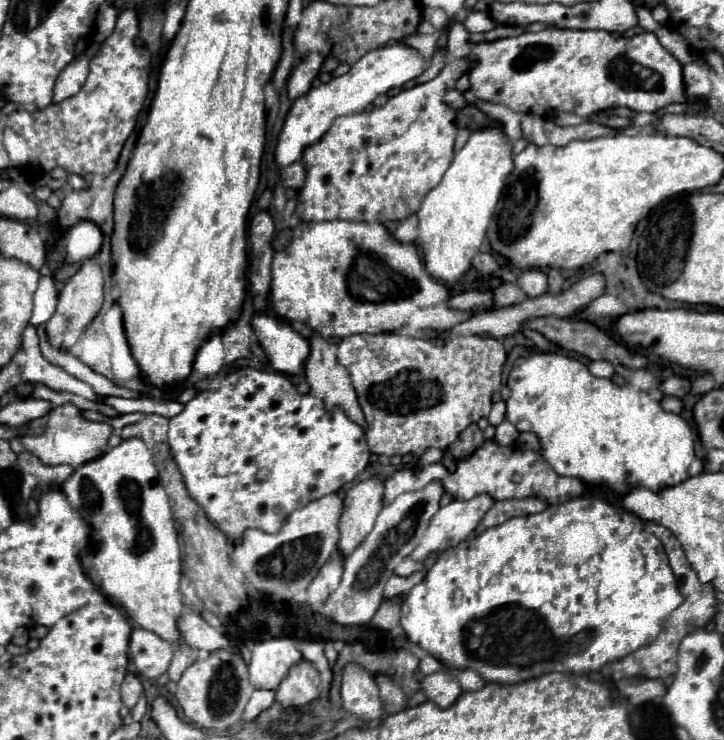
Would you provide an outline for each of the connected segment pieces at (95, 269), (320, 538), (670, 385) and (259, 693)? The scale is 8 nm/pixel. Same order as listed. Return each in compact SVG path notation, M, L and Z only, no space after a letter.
M88 259L82 263L82 267L76 271L76 275L66 281L64 289L60 291L60 301L58 301L56 313L52 315L52 319L46 325L46 335L48 335L50 343L60 349L74 347L76 341L86 331L86 327L90 325L90 321L100 311L102 301L104 301L102 295L104 295L104 279L102 279L100 265L94 259Z
M330 493L322 499L310 501L308 505L292 511L278 533L264 533L260 529L248 529L242 535L242 541L234 547L232 553L232 561L236 567L242 569L242 573L246 575L246 579L260 591L260 593L268 593L270 597L278 595L280 599L290 599L298 589L306 587L306 583L310 581L312 575L318 573L318 569L324 565L324 561L328 561L334 553L336 553L336 545L338 545L338 519L342 513L342 499L338 493Z
M668 375L666 379L660 381L660 387L658 387L664 395L674 395L674 397L684 397L688 391L690 391L690 379L686 377L680 377L680 375Z
M256 689L244 709L244 719L252 721L256 719L262 711L266 711L270 705L274 705L274 691L270 689Z

